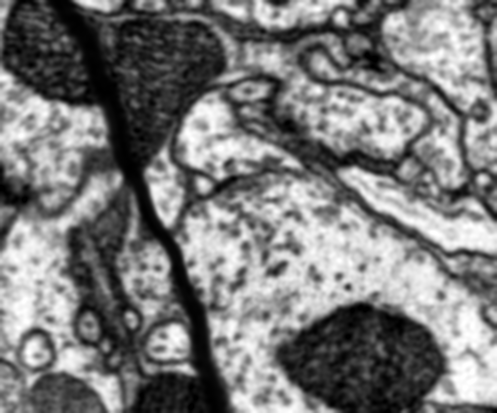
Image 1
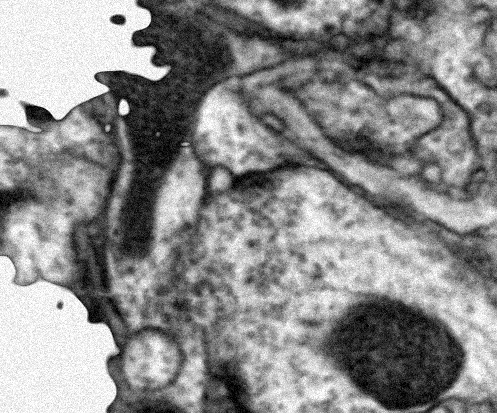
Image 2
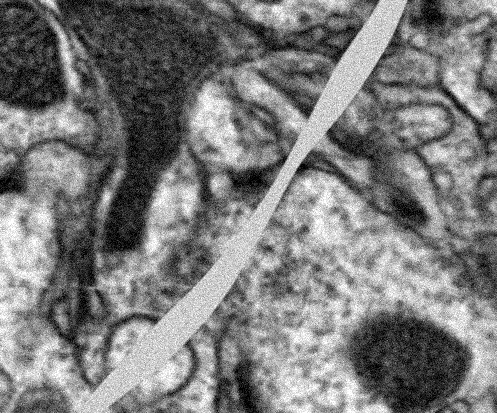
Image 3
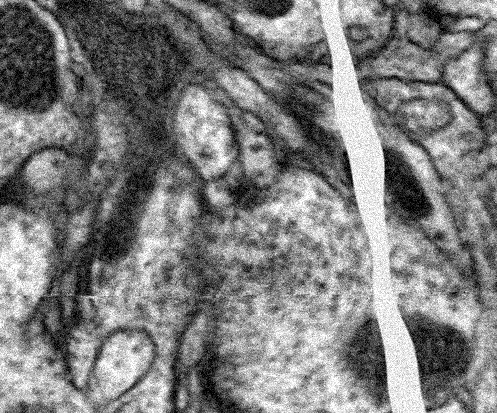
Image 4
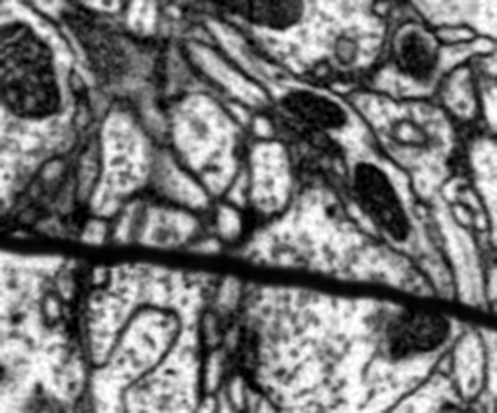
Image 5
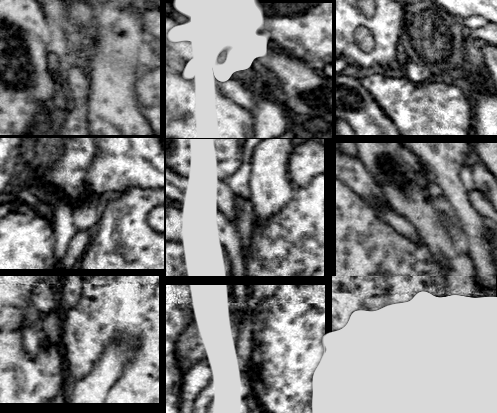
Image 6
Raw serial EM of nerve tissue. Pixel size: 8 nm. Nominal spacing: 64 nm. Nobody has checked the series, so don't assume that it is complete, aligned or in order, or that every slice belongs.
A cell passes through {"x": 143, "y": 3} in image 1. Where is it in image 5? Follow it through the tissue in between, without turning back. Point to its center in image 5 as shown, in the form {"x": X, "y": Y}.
{"x": 111, "y": 4}

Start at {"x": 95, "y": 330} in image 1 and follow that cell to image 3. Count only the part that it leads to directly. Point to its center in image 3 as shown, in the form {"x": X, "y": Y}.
{"x": 61, "y": 318}

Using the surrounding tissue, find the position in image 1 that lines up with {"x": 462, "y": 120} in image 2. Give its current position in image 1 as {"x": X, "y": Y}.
{"x": 453, "y": 126}

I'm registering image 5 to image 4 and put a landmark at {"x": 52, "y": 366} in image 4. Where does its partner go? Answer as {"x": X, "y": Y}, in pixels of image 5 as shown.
{"x": 70, "y": 343}

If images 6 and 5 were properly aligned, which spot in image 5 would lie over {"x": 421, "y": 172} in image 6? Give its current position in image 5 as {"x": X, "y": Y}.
{"x": 401, "y": 188}

